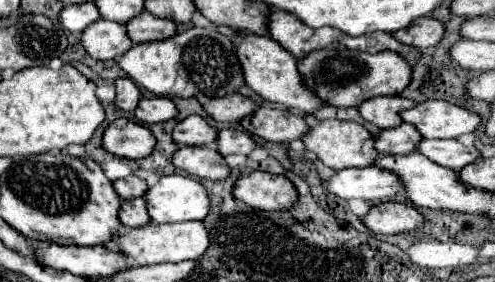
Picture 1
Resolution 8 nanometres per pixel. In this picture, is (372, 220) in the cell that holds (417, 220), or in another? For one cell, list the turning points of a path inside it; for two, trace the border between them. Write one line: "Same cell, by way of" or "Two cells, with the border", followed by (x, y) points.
Same cell, by way of (394, 221)

